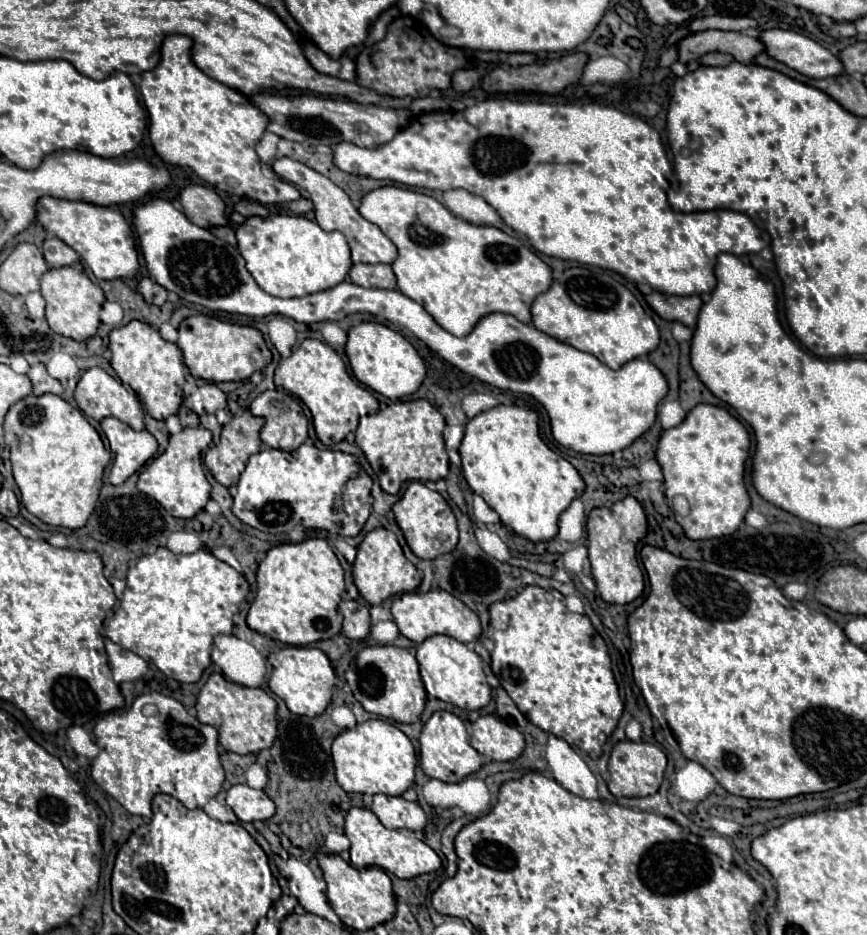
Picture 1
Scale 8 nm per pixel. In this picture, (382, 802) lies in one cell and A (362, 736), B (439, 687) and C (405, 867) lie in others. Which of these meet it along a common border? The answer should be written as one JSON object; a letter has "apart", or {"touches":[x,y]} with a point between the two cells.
{"A":{"touches":[386,794]},"B":"apart","C":{"touches":[389,827]}}

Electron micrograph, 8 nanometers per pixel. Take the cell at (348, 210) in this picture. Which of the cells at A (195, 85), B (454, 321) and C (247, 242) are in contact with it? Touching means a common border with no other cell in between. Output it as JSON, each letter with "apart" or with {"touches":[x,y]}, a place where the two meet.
{"A":{"touches":[289,182]},"B":{"touches":[382,231]},"C":{"touches":[339,232]}}

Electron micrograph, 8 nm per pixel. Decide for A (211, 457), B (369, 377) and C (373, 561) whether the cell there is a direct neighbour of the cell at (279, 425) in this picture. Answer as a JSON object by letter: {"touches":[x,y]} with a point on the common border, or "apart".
{"A":{"touches":[261,427]},"B":"apart","C":"apart"}

